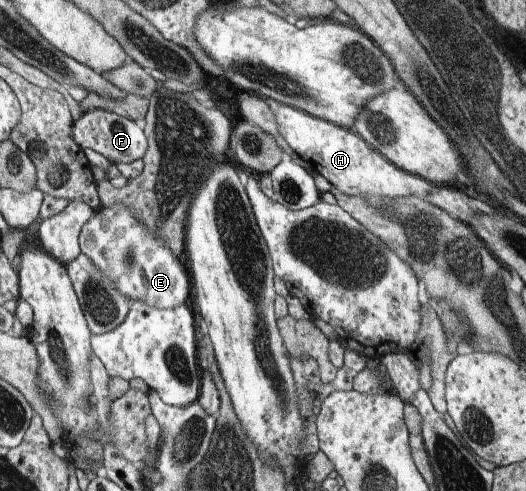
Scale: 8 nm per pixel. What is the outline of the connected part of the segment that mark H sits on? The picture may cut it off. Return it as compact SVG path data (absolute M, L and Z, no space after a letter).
M267 99L266 102L273 110L279 131L286 142L334 188L346 194L390 198L415 196L426 199L437 187L425 178L396 167L353 130L346 130L274 99Z

